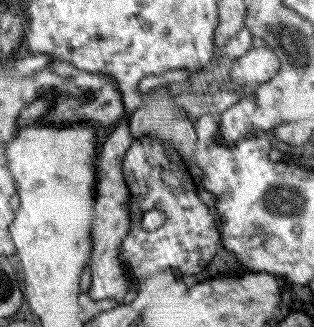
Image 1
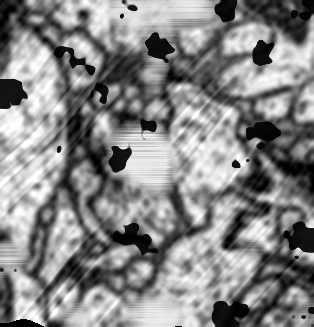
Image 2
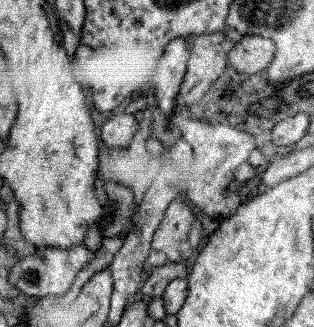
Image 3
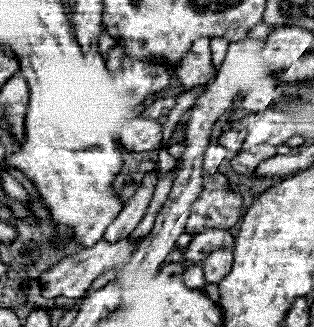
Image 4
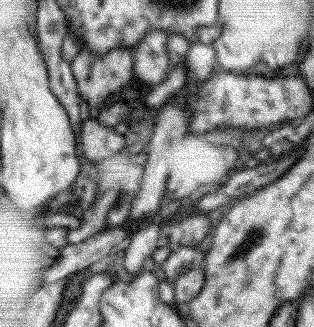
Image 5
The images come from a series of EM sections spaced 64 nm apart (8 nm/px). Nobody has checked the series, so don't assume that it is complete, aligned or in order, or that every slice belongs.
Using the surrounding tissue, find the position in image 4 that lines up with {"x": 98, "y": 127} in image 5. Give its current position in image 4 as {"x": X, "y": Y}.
{"x": 134, "y": 121}

